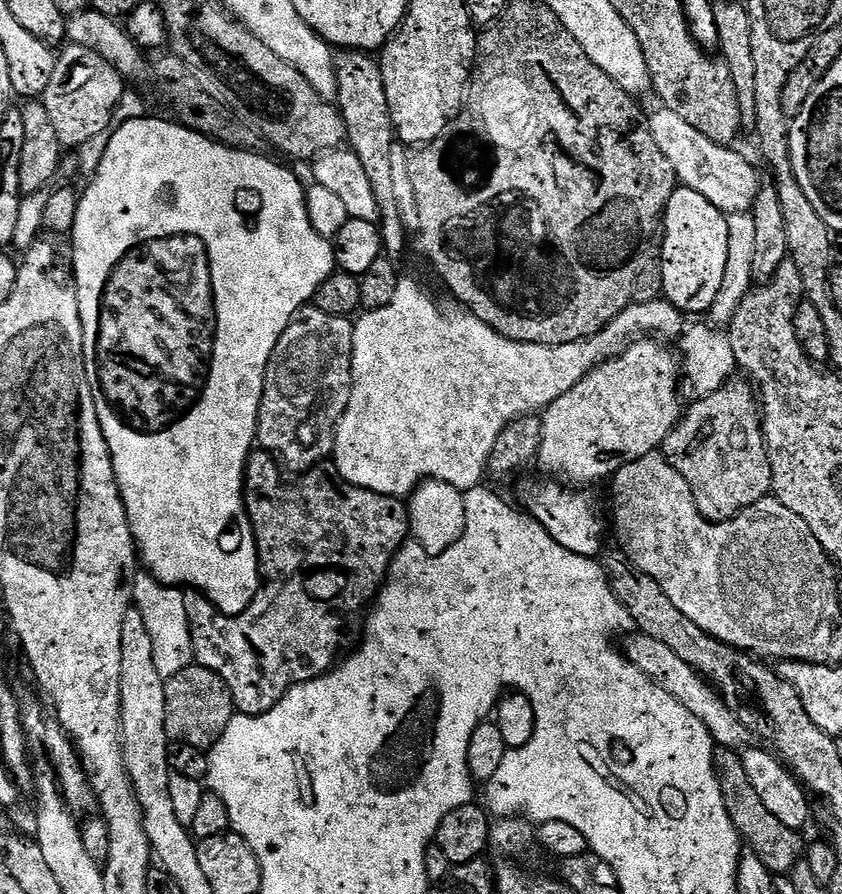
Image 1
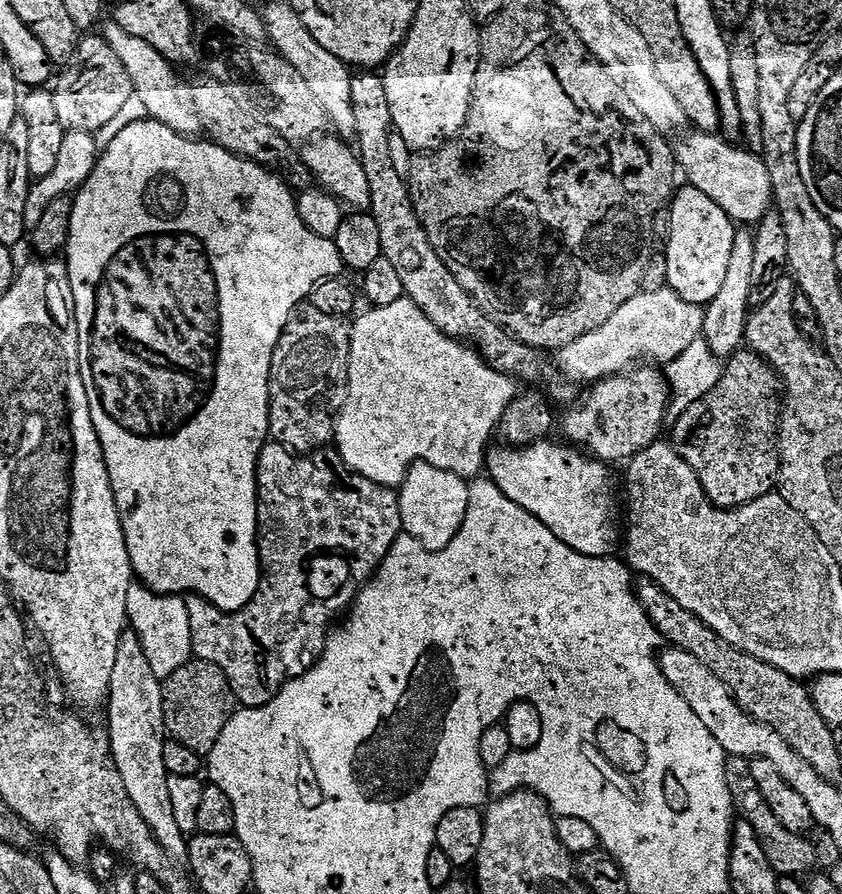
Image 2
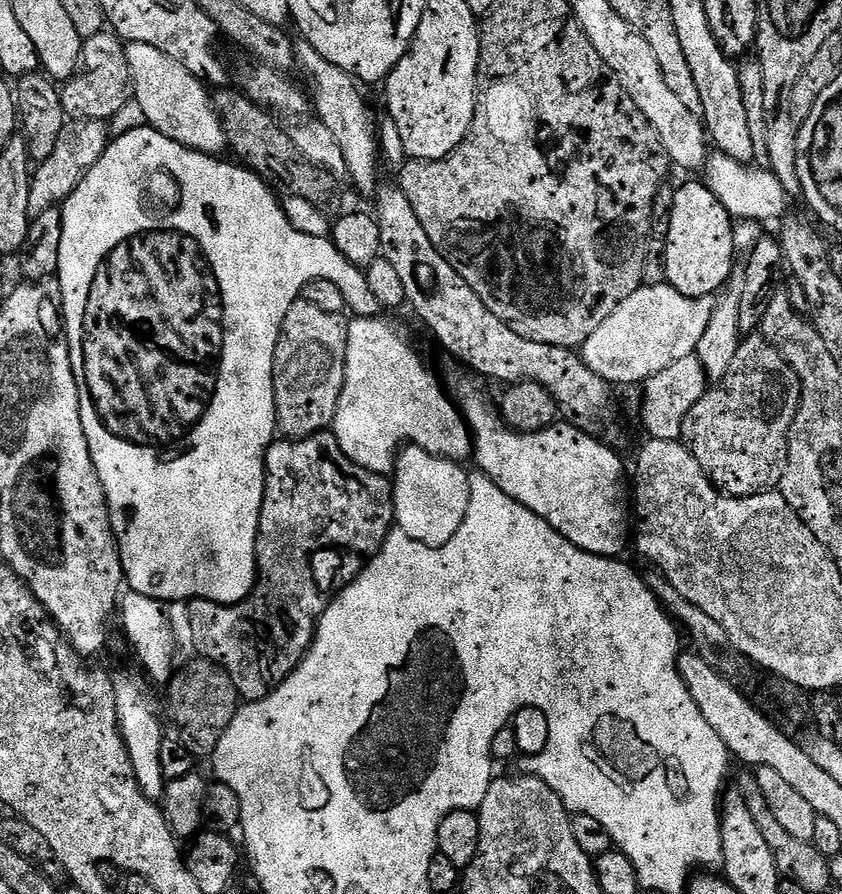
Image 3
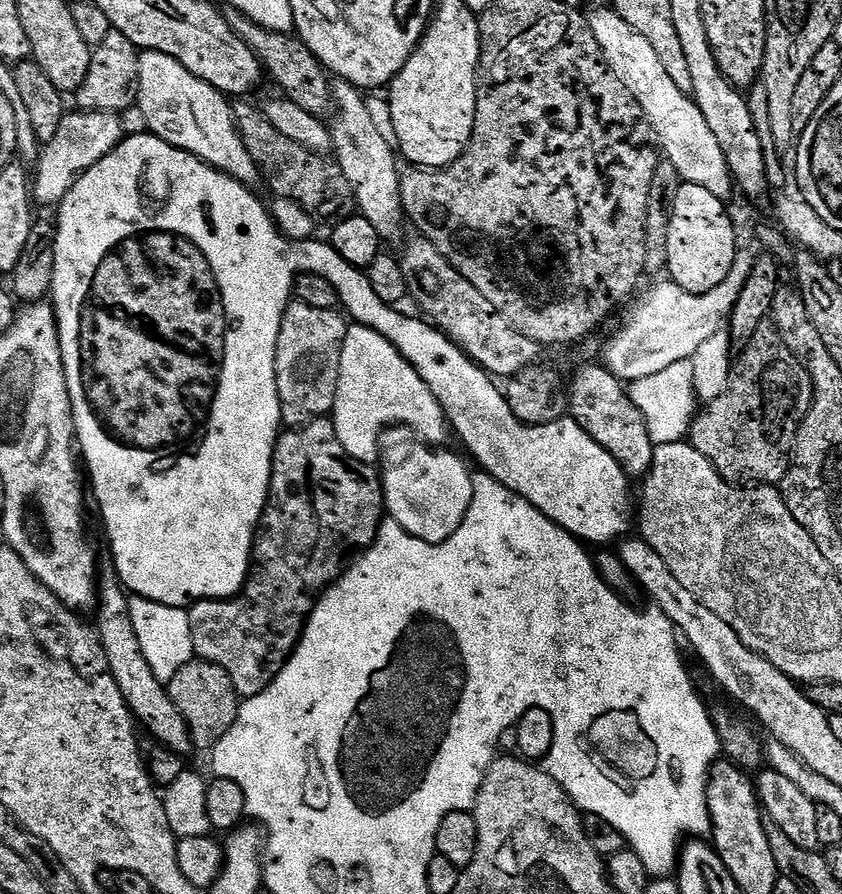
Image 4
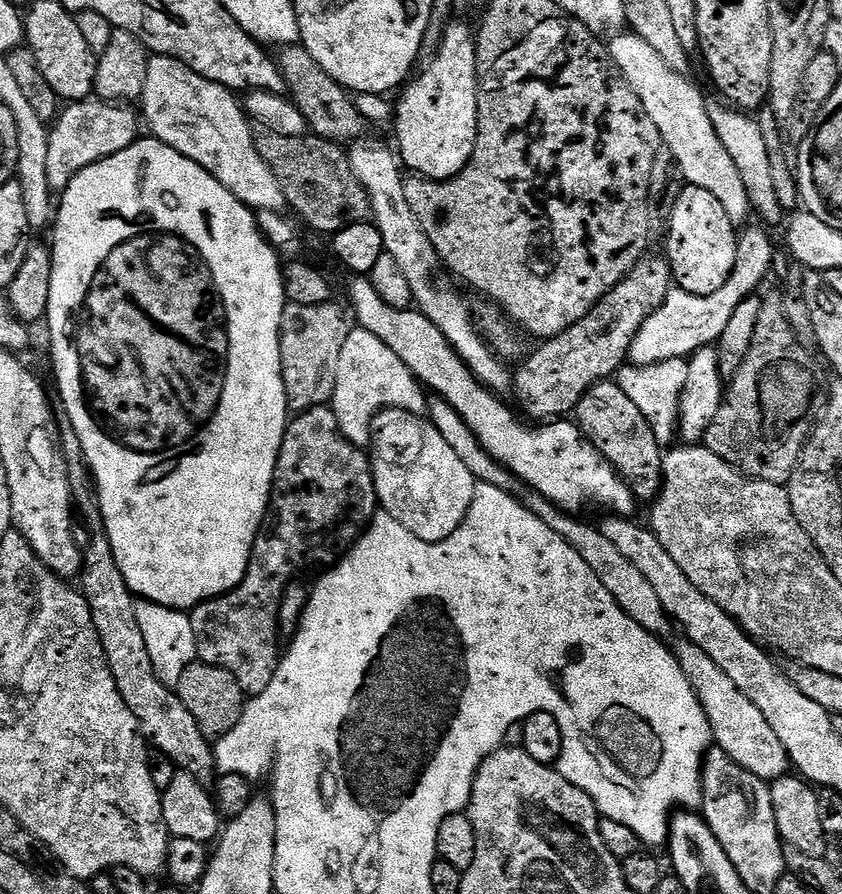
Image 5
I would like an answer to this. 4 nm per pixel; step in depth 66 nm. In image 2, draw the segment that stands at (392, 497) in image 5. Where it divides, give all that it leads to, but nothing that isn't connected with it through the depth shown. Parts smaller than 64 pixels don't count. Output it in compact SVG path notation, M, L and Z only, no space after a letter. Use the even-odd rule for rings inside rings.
M413 464L398 489L403 531L414 537L427 552L440 552L450 546L466 518L469 487L469 481L463 476L438 470L438 466Z

